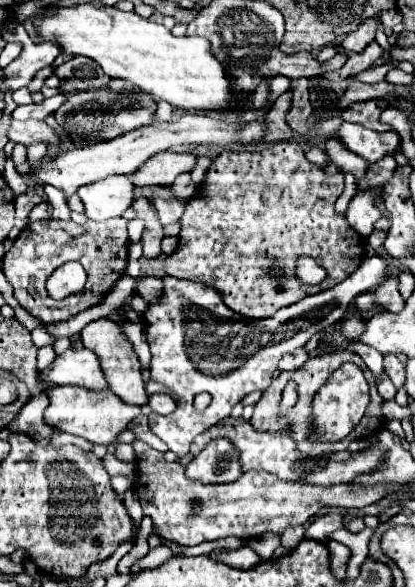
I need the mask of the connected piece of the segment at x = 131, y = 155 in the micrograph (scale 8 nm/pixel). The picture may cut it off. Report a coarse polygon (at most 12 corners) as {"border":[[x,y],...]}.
{"border":[[185,114],[67,150],[33,180],[71,198],[181,144],[255,144],[267,118]]}

